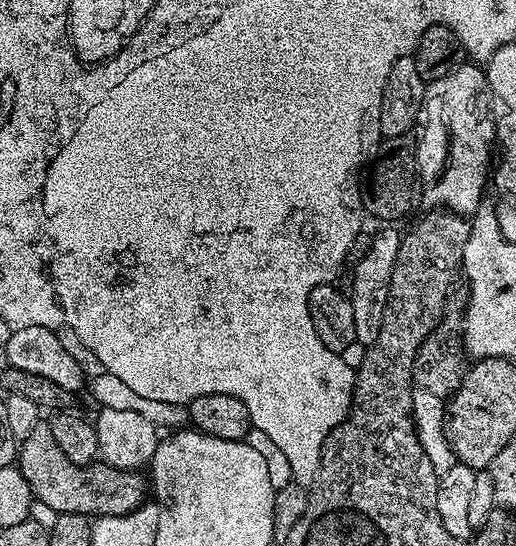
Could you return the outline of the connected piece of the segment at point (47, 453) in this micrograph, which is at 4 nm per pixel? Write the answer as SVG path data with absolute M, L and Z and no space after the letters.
M40 421L33 425L29 437L21 440L17 451L19 472L29 481L32 496L39 499L51 510L61 515L124 515L145 502L149 495L149 483L142 479L139 471L122 471L110 467L108 463L96 461L87 466L73 465L61 449L57 449L57 441L53 441L50 422Z

